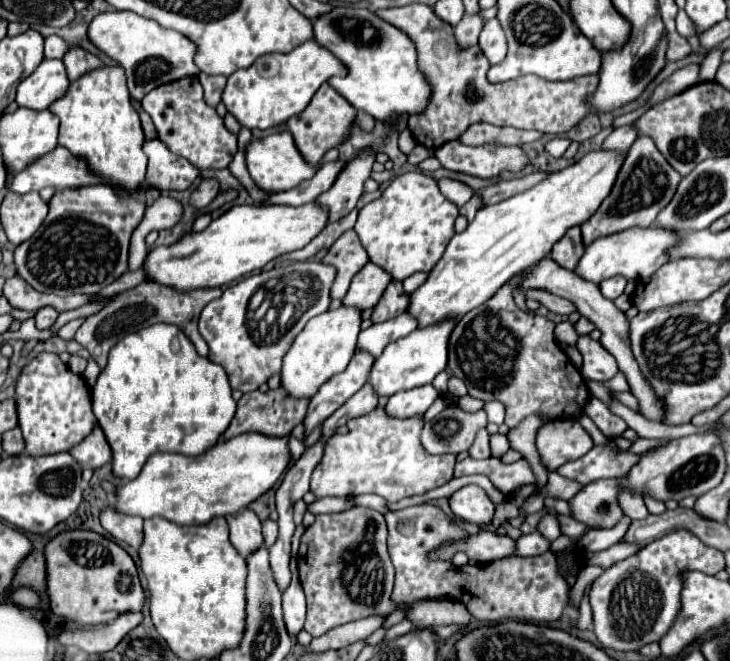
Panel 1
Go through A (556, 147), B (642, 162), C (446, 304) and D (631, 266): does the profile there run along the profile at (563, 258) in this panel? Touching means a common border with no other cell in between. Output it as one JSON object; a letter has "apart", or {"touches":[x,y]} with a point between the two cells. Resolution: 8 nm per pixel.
{"A":"apart","B":{"touches":[581,237]},"C":{"touches":[561,237]},"D":{"touches":[579,258]}}

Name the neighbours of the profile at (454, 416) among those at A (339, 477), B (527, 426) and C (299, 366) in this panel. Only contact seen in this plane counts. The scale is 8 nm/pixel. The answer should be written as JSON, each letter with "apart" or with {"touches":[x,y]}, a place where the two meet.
{"A":{"touches":[426,450]},"B":"apart","C":"apart"}

